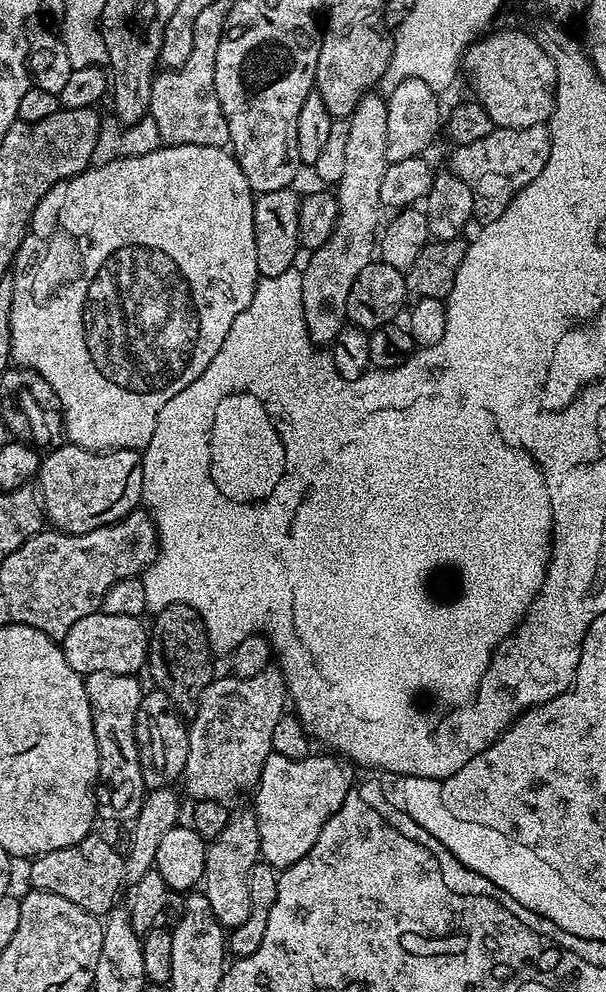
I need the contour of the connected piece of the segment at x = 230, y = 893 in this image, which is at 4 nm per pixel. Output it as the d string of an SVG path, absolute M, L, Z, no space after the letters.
M233 807L229 811L222 834L218 834L208 844L206 870L202 881L202 891L214 910L214 918L218 918L218 922L226 930L242 926L242 922L250 918L250 874L260 859L260 835L255 811L251 807Z

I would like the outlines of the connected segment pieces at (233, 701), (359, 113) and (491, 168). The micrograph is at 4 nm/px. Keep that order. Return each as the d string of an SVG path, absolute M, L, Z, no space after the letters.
M269 666L254 678L238 678L231 674L225 675L224 684L220 678L214 678L206 686L202 698L198 702L196 711L187 725L188 753L186 766L182 777L182 785L192 795L193 801L218 800L228 802L231 796L239 792L255 789L260 780L262 766L266 758L272 755L272 739L274 738L274 725L278 718L286 714L286 705L289 703L288 688L284 684L284 675L279 667Z
M376 94L361 97L352 115L347 117L350 135L346 137L346 166L334 188L340 211L334 230L324 245L309 255L312 257L300 273L306 326L313 344L317 346L331 345L333 338L346 327L346 298L350 298L350 286L354 286L354 278L358 278L361 270L373 263L378 248L378 229L382 224L379 199L389 164L385 158L388 105L383 95L372 95Z
M544 124L526 126L525 128L497 128L493 127L486 138L478 138L478 142L461 144L452 156L450 171L466 186L470 186L474 206L475 219L480 222L496 220L510 206L522 189L546 166L546 158L550 158L550 134Z

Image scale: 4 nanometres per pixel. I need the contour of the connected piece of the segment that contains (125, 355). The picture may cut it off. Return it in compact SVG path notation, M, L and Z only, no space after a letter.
M169 144L161 146L152 153L142 154L141 156L118 157L118 159L105 165L89 166L67 181L63 185L62 191L64 191L66 199L72 200L74 210L74 219L71 210L68 208L60 208L56 212L56 224L64 231L60 236L60 240L64 244L47 244L42 237L29 234L24 237L22 246L16 255L16 262L12 265L10 275L14 296L10 306L11 363L22 368L31 368L53 387L54 394L60 400L60 408L63 412L62 428L64 432L68 431L67 439L71 443L91 452L109 452L111 448L143 450L150 442L150 434L154 434L154 422L158 422L158 414L162 410L162 406L166 406L166 402L170 402L170 398L174 398L174 394L178 394L178 390L186 390L186 386L190 386L190 382L194 382L194 378L198 378L198 374L202 374L202 370L206 370L206 366L210 366L210 358L214 358L214 354L218 354L218 350L222 350L222 342L226 338L226 334L230 334L230 326L234 322L234 318L238 318L238 314L242 314L242 310L246 310L246 306L250 306L250 298L254 298L256 282L261 277L258 270L258 250L254 250L254 206L256 205L256 196L252 191L250 182L246 182L246 174L242 174L242 166L227 147L215 148L214 146L190 146L189 144Z

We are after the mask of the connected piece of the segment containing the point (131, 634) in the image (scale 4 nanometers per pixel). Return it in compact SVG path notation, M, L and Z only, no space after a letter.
M91 612L86 618L78 618L74 626L70 626L70 634L62 642L66 662L75 672L109 672L130 676L140 671L148 663L149 629L145 621L138 616L126 614L106 614Z

